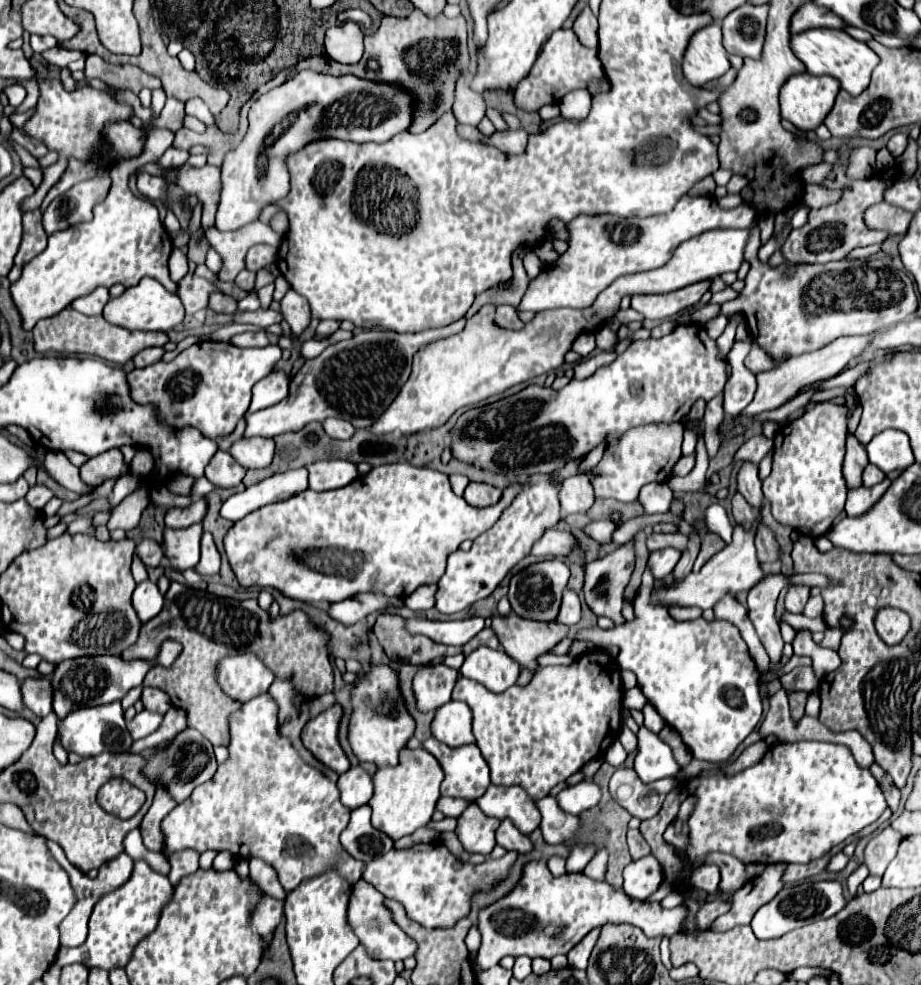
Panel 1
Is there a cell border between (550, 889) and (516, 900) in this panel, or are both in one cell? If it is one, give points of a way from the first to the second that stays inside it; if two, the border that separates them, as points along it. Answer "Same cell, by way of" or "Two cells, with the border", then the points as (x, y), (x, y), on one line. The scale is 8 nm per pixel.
Same cell, by way of (527, 897)

